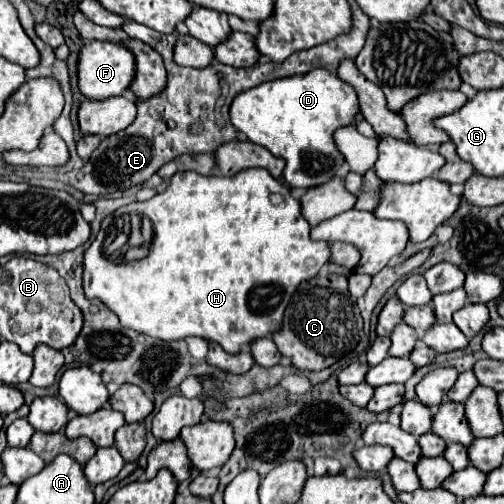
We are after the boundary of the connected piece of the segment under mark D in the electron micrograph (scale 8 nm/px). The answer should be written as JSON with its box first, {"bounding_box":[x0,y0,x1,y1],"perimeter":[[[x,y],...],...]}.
{"bounding_box":[230,71,360,189],"perimeter":[[[310,71],[308,75],[262,83],[260,87],[242,91],[230,107],[230,119],[232,119],[232,125],[240,133],[244,133],[252,143],[266,147],[272,155],[282,157],[286,161],[284,183],[288,187],[310,189],[330,181],[334,173],[344,165],[344,157],[334,143],[334,131],[346,125],[354,125],[358,111],[360,111],[358,93],[354,91],[354,87],[340,81],[330,71]]]}

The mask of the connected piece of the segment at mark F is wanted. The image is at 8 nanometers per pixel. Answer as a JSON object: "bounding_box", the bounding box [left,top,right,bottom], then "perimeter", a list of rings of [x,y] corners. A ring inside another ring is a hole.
{"bounding_box":[78,41,136,99],"perimeter":[[[88,41],[80,51],[78,61],[78,85],[80,91],[88,99],[108,99],[122,95],[124,89],[130,87],[132,79],[136,75],[136,59],[128,47],[122,43],[110,43],[110,41]]]}

